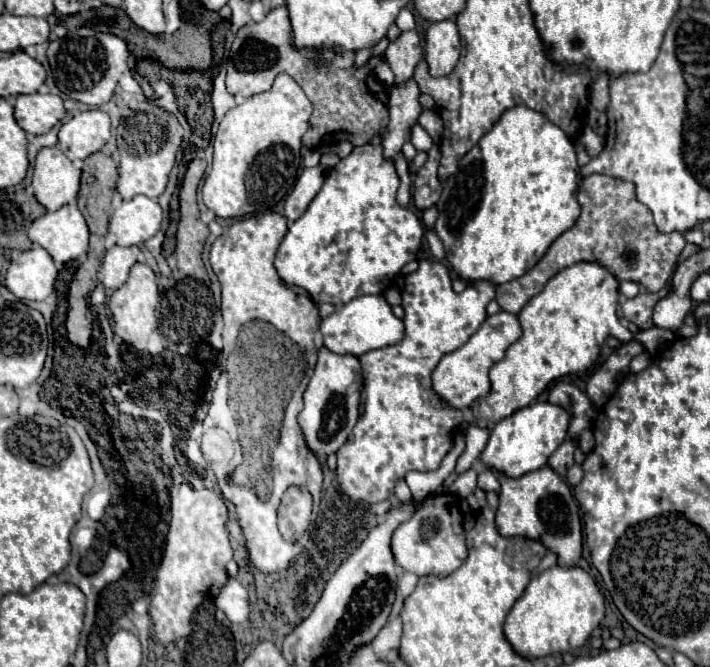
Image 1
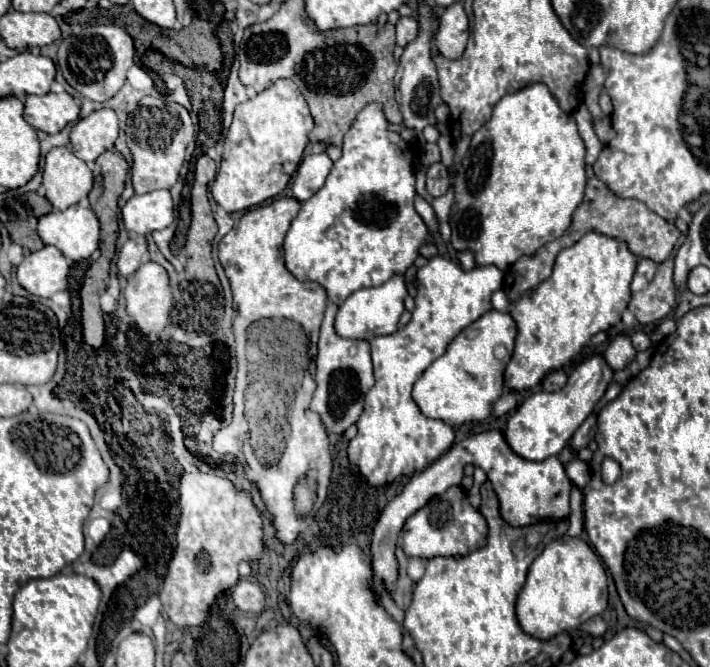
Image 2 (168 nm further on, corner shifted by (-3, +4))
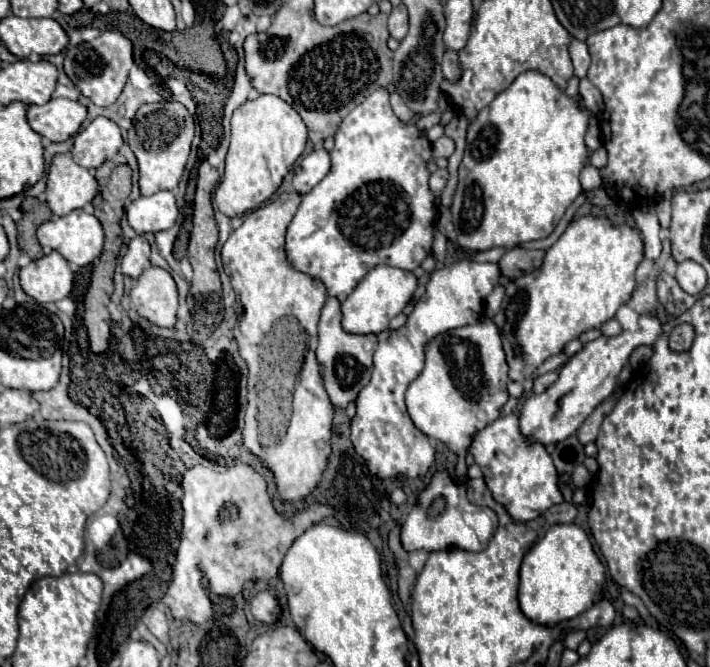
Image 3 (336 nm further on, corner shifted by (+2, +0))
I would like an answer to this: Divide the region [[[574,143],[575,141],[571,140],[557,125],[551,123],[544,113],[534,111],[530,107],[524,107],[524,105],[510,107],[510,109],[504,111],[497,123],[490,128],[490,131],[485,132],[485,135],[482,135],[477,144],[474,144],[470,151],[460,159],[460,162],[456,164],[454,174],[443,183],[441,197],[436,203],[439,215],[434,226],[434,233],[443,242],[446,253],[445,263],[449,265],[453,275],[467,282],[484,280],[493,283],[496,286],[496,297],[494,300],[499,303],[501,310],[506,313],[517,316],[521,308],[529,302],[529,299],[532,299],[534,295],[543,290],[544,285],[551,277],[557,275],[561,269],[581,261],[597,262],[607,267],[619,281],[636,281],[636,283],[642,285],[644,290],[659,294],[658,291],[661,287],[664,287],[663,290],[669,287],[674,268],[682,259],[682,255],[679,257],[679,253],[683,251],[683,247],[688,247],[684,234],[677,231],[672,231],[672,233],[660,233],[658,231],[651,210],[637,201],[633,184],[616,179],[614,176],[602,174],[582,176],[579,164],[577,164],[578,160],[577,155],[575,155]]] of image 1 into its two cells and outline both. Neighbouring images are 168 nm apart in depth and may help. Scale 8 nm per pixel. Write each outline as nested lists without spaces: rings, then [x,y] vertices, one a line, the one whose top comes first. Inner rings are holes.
[[[517,105],[504,111],[497,123],[490,128],[490,131],[485,132],[485,135],[482,135],[477,144],[470,148],[470,151],[456,164],[454,174],[444,181],[441,197],[436,203],[439,215],[434,226],[434,233],[443,242],[446,253],[445,263],[449,265],[453,275],[467,282],[489,281],[494,286],[507,283],[512,279],[518,279],[525,275],[525,272],[529,271],[529,268],[532,268],[534,264],[537,264],[538,260],[542,259],[553,241],[573,227],[582,211],[577,195],[584,178],[580,173],[579,164],[577,164],[574,143],[575,141],[571,140],[557,125],[551,123],[544,113],[534,111],[530,107],[524,107],[524,105]]]
[[[593,174],[583,178],[577,198],[582,211],[573,227],[553,241],[542,259],[525,275],[496,285],[494,300],[501,310],[517,316],[529,299],[543,290],[551,277],[581,261],[597,262],[607,267],[619,281],[636,281],[644,290],[655,294],[659,294],[661,287],[664,287],[663,290],[669,287],[674,268],[682,259],[679,253],[688,245],[684,234],[658,231],[651,210],[637,201],[633,184],[614,176]]]

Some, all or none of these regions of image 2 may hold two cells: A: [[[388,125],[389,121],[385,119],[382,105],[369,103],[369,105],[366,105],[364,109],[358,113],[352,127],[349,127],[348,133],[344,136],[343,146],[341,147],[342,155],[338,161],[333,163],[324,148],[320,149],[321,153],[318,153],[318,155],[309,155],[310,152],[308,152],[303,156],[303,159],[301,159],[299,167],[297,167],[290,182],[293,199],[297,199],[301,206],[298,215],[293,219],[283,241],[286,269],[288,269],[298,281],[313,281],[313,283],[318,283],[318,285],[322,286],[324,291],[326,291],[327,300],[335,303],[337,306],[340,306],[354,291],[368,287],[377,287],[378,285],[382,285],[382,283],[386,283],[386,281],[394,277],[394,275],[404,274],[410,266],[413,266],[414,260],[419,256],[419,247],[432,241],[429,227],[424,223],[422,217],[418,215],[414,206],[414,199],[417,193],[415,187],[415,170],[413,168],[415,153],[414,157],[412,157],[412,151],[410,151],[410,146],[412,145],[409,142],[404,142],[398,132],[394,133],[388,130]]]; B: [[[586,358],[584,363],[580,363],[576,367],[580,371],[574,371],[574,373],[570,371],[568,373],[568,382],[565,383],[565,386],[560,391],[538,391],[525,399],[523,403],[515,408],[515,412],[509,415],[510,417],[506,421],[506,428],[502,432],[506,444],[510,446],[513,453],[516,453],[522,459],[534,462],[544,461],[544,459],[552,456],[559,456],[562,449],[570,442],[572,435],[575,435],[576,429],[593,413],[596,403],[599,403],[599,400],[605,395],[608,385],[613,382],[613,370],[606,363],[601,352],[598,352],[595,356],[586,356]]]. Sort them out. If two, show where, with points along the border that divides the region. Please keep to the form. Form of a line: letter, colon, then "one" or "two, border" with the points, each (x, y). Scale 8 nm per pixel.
A: two, border (333, 163), (322, 186), (300, 203)
B: one

